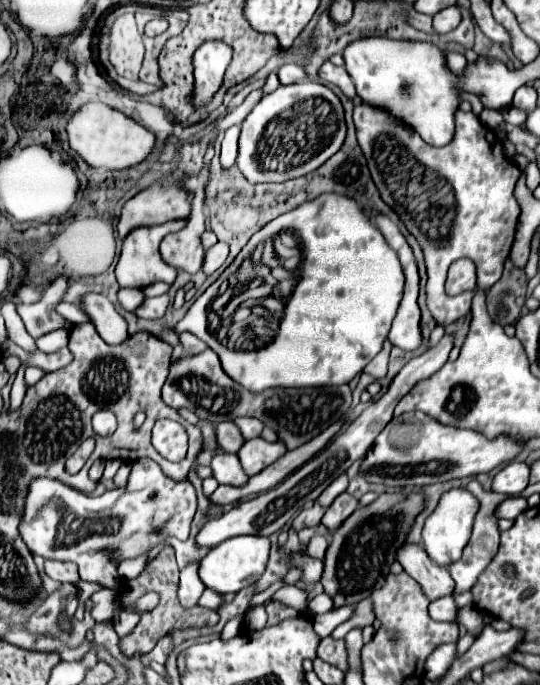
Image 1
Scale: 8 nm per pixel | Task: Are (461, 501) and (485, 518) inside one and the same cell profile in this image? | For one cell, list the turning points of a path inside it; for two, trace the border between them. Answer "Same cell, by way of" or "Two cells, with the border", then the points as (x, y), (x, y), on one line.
Two cells, with the border (449, 570), (450, 565), (453, 565), (462, 558), (464, 547), (468, 544), (472, 534), (473, 522), (479, 507), (476, 497), (466, 488)

